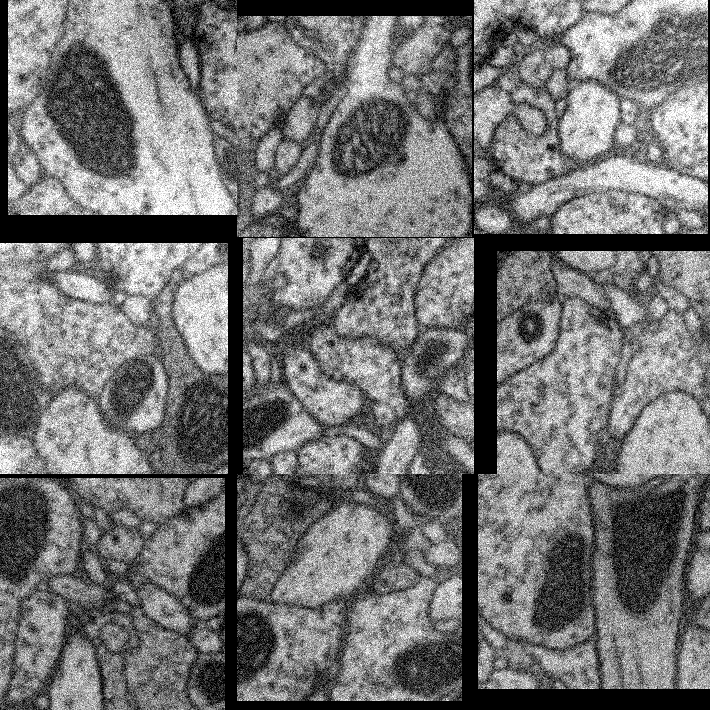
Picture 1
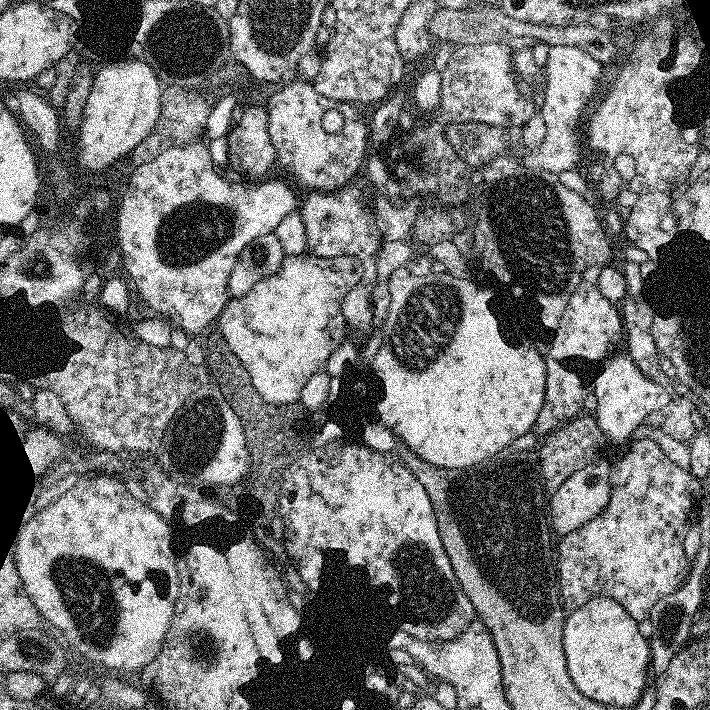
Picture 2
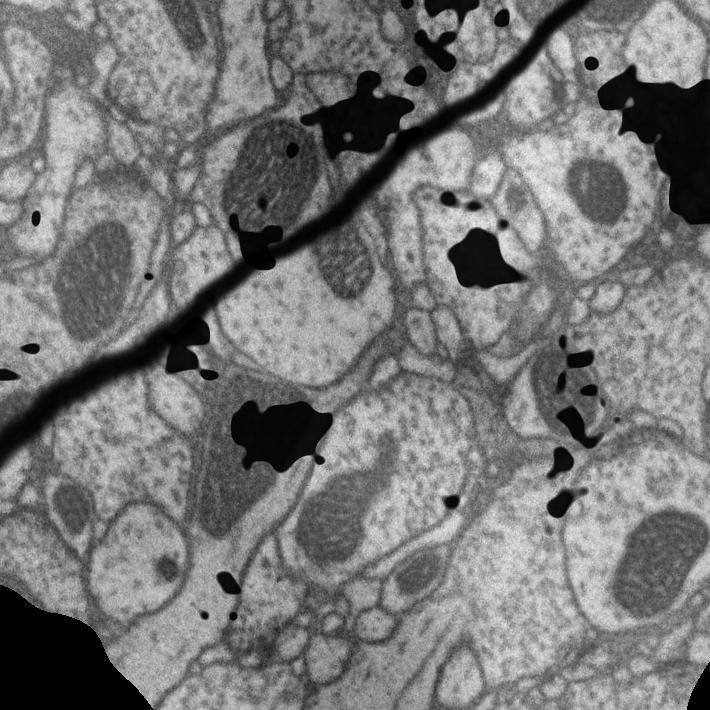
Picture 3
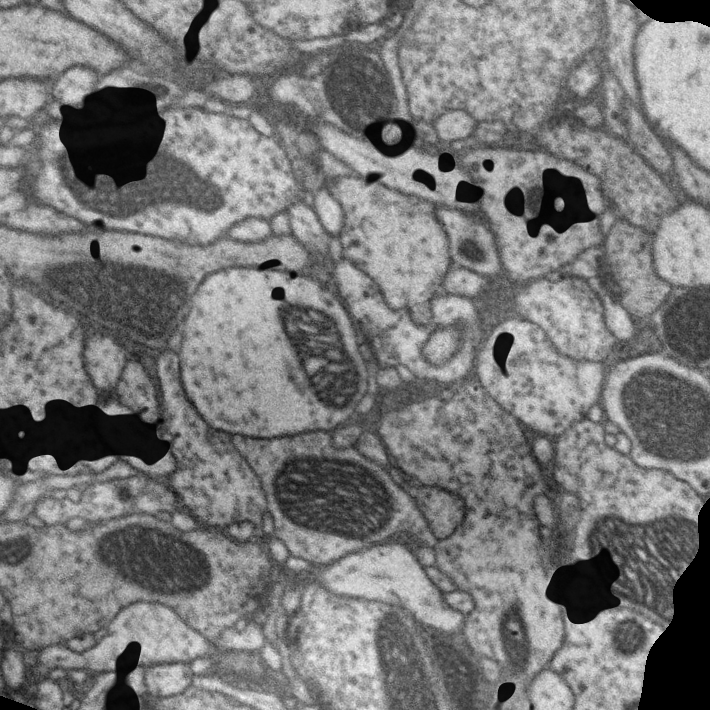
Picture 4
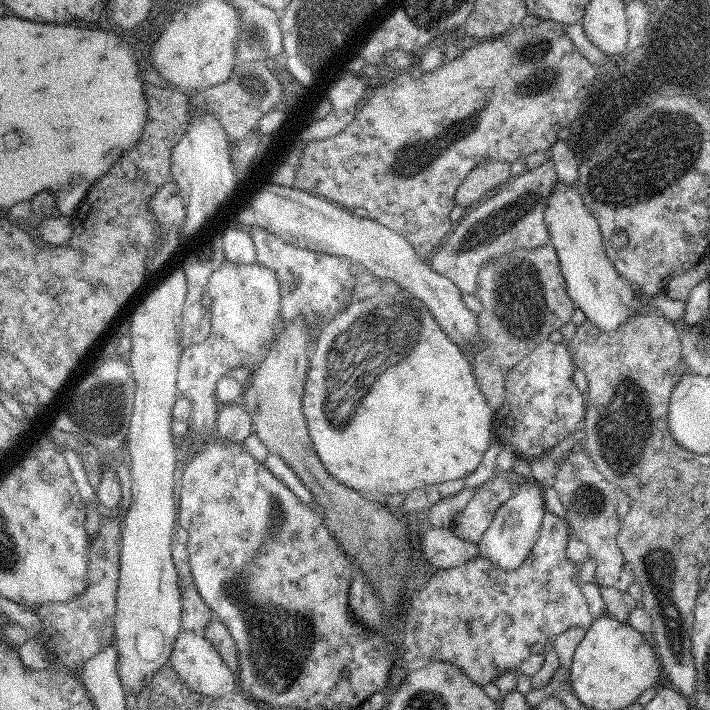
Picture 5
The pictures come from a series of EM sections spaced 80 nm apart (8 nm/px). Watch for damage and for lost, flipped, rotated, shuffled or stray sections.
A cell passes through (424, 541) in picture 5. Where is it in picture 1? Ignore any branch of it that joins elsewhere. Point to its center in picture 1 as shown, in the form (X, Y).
(531, 334)

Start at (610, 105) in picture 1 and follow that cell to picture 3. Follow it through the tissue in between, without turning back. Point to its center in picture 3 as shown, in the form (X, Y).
(243, 88)

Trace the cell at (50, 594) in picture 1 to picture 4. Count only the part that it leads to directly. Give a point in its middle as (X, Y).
(210, 478)

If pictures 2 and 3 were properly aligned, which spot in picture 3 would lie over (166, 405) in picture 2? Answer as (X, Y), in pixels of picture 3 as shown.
(599, 358)

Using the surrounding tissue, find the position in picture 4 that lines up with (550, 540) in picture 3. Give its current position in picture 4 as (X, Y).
(244, 15)

